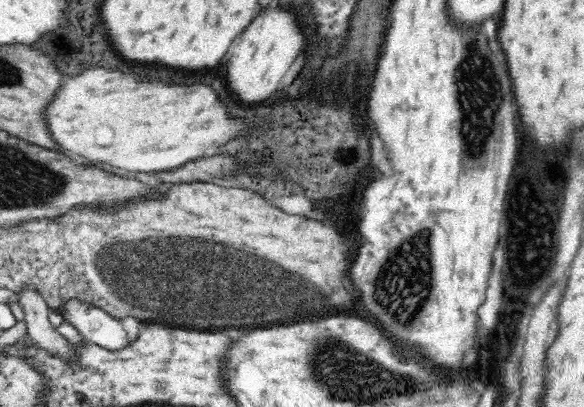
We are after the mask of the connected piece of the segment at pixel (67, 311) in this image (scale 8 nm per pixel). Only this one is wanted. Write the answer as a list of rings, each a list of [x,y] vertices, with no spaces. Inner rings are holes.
[[[69,300],[67,308],[63,308],[64,322],[79,331],[84,343],[96,345],[109,351],[128,348],[134,340],[127,336],[127,330],[119,322],[119,318],[111,316],[102,308],[83,304],[83,301]]]

